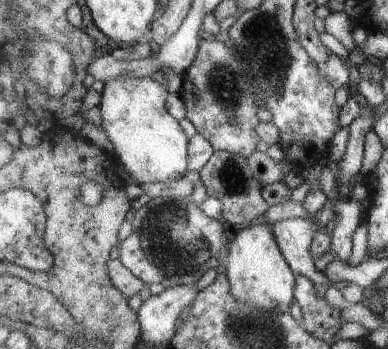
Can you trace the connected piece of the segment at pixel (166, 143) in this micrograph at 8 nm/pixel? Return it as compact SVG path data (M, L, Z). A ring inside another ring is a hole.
M119 77L106 83L101 94L99 108L102 123L115 147L114 156L119 158L138 185L179 180L189 173L189 137L168 111L168 93L166 84L160 78Z

